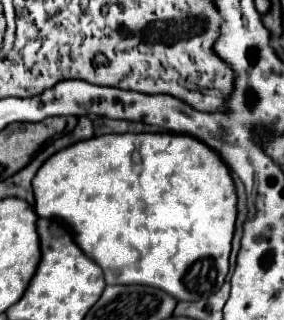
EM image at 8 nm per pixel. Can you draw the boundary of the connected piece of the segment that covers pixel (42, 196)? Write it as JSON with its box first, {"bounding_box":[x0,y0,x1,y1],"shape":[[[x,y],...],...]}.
{"bounding_box":[33,132,237,300],"shape":[[[157,132],[157,134],[105,134],[95,136],[91,140],[81,140],[65,150],[59,150],[41,166],[33,180],[33,192],[35,192],[35,210],[41,218],[59,218],[67,220],[67,224],[73,230],[75,242],[79,248],[93,258],[99,266],[103,266],[107,284],[149,284],[153,288],[165,290],[177,300],[199,300],[209,298],[215,294],[229,272],[229,252],[231,252],[231,240],[235,232],[235,220],[237,220],[237,192],[235,182],[231,178],[231,170],[227,162],[221,158],[221,154],[207,146],[205,142],[197,140],[191,134],[173,134],[173,132]]]}

